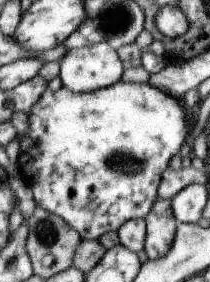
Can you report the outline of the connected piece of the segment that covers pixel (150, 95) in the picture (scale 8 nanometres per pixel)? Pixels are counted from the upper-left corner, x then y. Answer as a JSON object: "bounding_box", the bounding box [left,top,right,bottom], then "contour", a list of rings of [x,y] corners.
{"bounding_box":[17,81,191,239],"contour":[[[120,81],[112,86],[88,93],[74,93],[62,86],[58,91],[51,92],[47,87],[40,98],[33,104],[28,113],[28,130],[17,136],[20,143],[18,168],[19,176],[24,178],[25,182],[32,189],[35,203],[40,208],[45,208],[53,215],[60,216],[70,228],[79,232],[82,239],[99,239],[103,234],[110,231],[116,231],[124,222],[132,218],[146,218],[148,212],[156,202],[157,190],[162,178],[162,173],[169,167],[168,162],[174,154],[180,152],[180,148],[186,144],[186,139],[191,134],[186,124],[186,114],[184,114],[183,103],[176,97],[168,94],[162,89],[153,87],[148,83],[134,83]]]}

